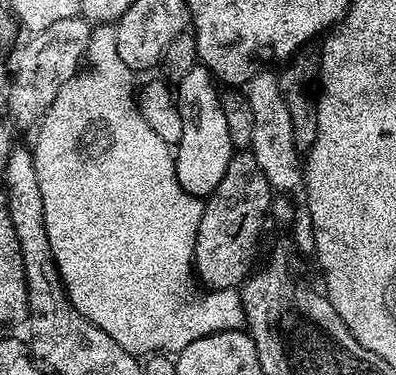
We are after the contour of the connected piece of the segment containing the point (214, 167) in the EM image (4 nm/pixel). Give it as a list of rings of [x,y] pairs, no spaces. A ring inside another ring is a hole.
[[[200,63],[180,77],[175,85],[179,119],[183,119],[183,135],[175,146],[177,178],[183,191],[202,199],[219,187],[219,179],[223,179],[223,171],[227,171],[227,163],[235,152],[227,131],[226,116],[223,115],[222,94],[216,87],[213,74]]]

